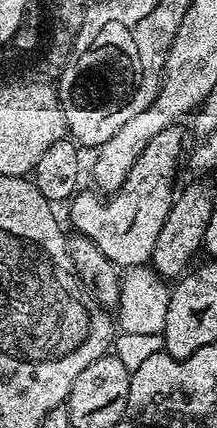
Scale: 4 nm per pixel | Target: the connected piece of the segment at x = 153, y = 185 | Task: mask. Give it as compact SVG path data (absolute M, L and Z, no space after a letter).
M171 127L160 131L160 135L156 135L156 139L148 139L148 147L144 147L144 151L140 151L136 163L132 163L132 171L128 171L128 175L124 179L124 183L115 193L109 194L105 198L106 202L103 205L98 205L99 194L97 192L94 194L79 191L69 202L68 208L70 208L70 221L74 224L73 228L88 239L92 239L92 243L96 243L96 247L100 247L100 251L104 251L104 255L108 255L108 259L113 265L119 267L145 266L150 260L152 247L156 247L156 239L160 236L160 227L164 227L164 219L168 219L168 211L174 205L176 196L174 176L178 173L178 164L181 161L183 164L184 161L180 130L181 128Z

